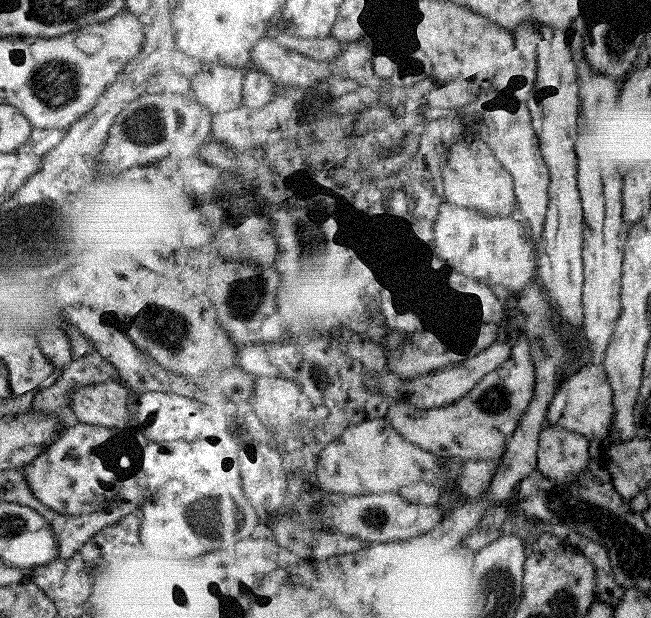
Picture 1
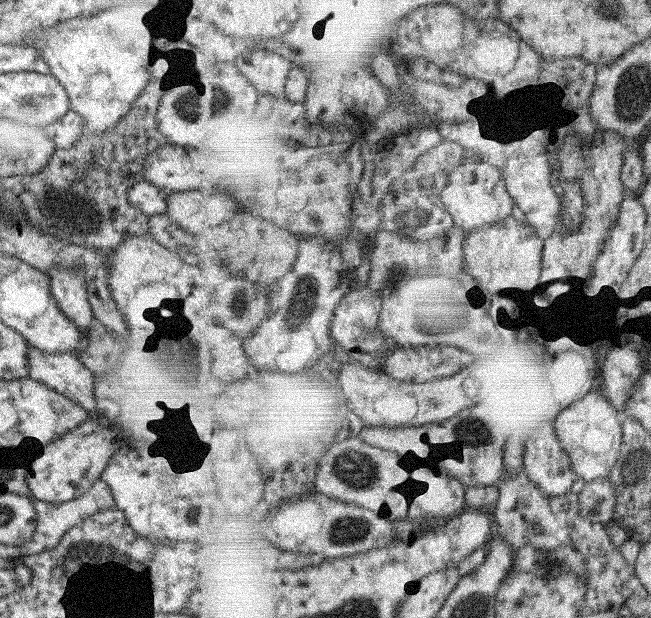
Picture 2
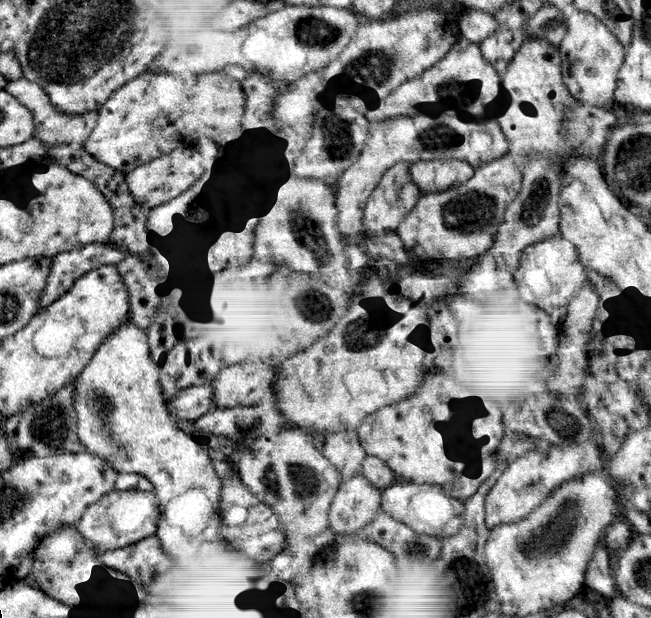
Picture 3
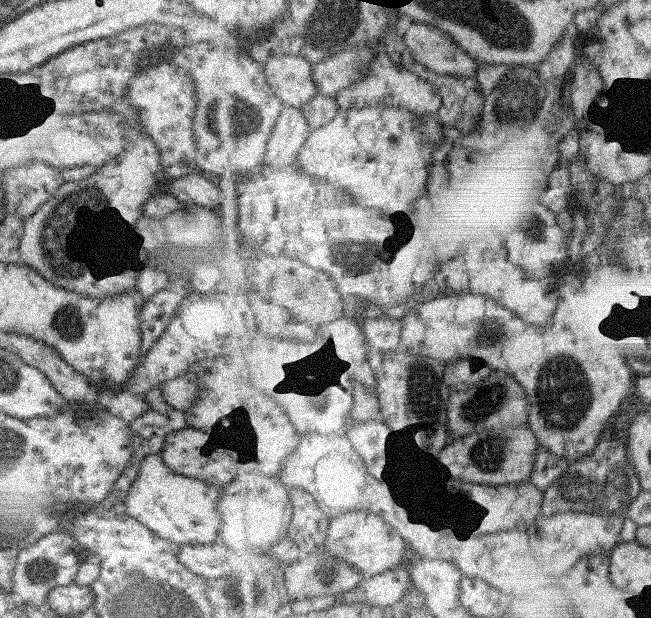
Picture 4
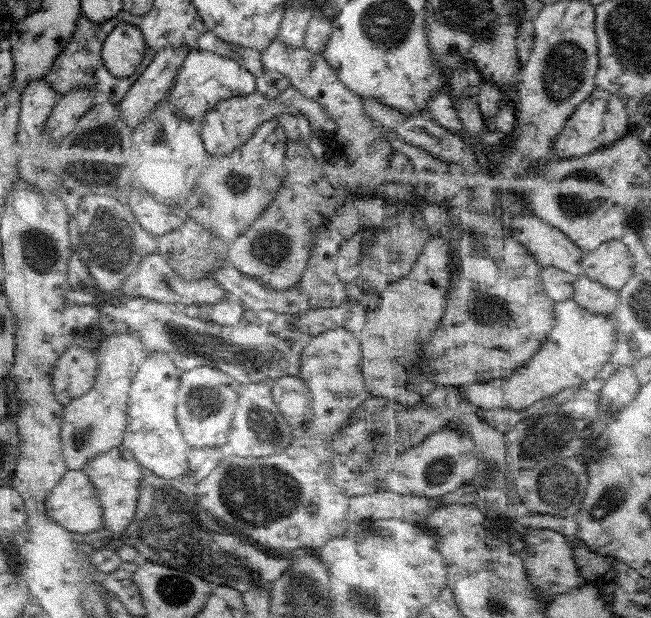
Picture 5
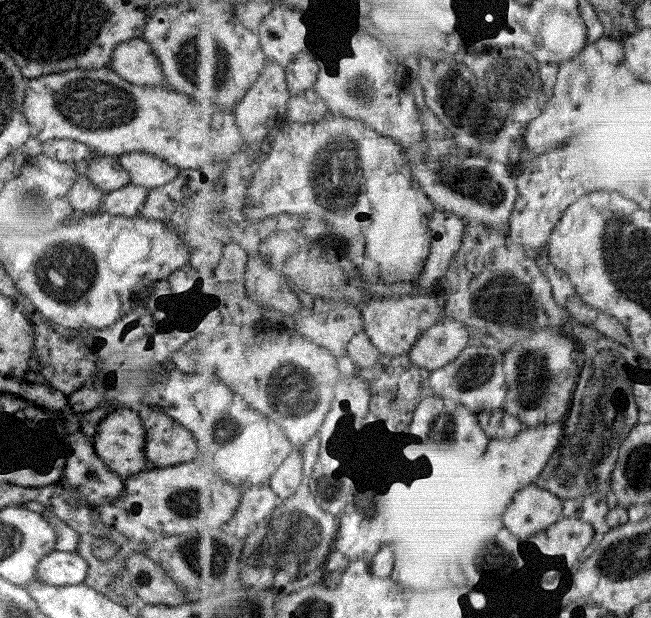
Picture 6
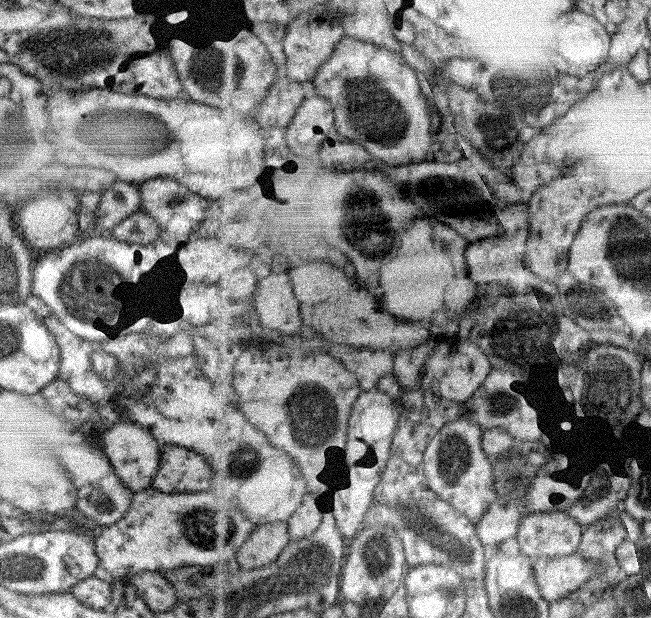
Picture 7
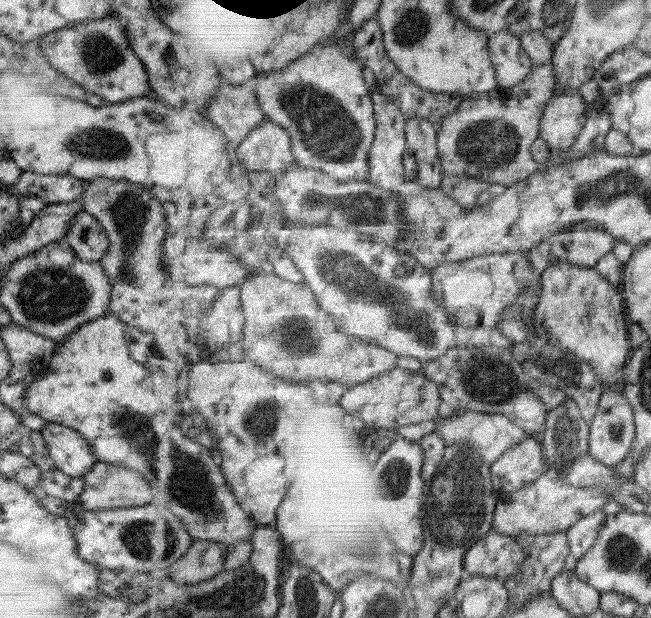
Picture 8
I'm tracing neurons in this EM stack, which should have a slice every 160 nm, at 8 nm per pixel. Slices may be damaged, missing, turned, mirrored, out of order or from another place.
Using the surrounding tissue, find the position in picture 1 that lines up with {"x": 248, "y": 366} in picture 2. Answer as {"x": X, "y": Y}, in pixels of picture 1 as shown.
{"x": 256, "y": 361}

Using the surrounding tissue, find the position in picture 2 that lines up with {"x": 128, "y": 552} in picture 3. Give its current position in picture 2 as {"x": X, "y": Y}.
{"x": 37, "y": 66}

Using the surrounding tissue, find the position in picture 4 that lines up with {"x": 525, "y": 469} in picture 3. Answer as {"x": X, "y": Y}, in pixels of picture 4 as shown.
{"x": 459, "y": 72}

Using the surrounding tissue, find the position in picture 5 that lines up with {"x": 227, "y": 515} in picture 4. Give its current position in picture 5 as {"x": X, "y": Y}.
{"x": 175, "y": 144}

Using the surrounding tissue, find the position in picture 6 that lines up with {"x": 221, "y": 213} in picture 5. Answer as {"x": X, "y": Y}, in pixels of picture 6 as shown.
{"x": 255, "y": 435}

